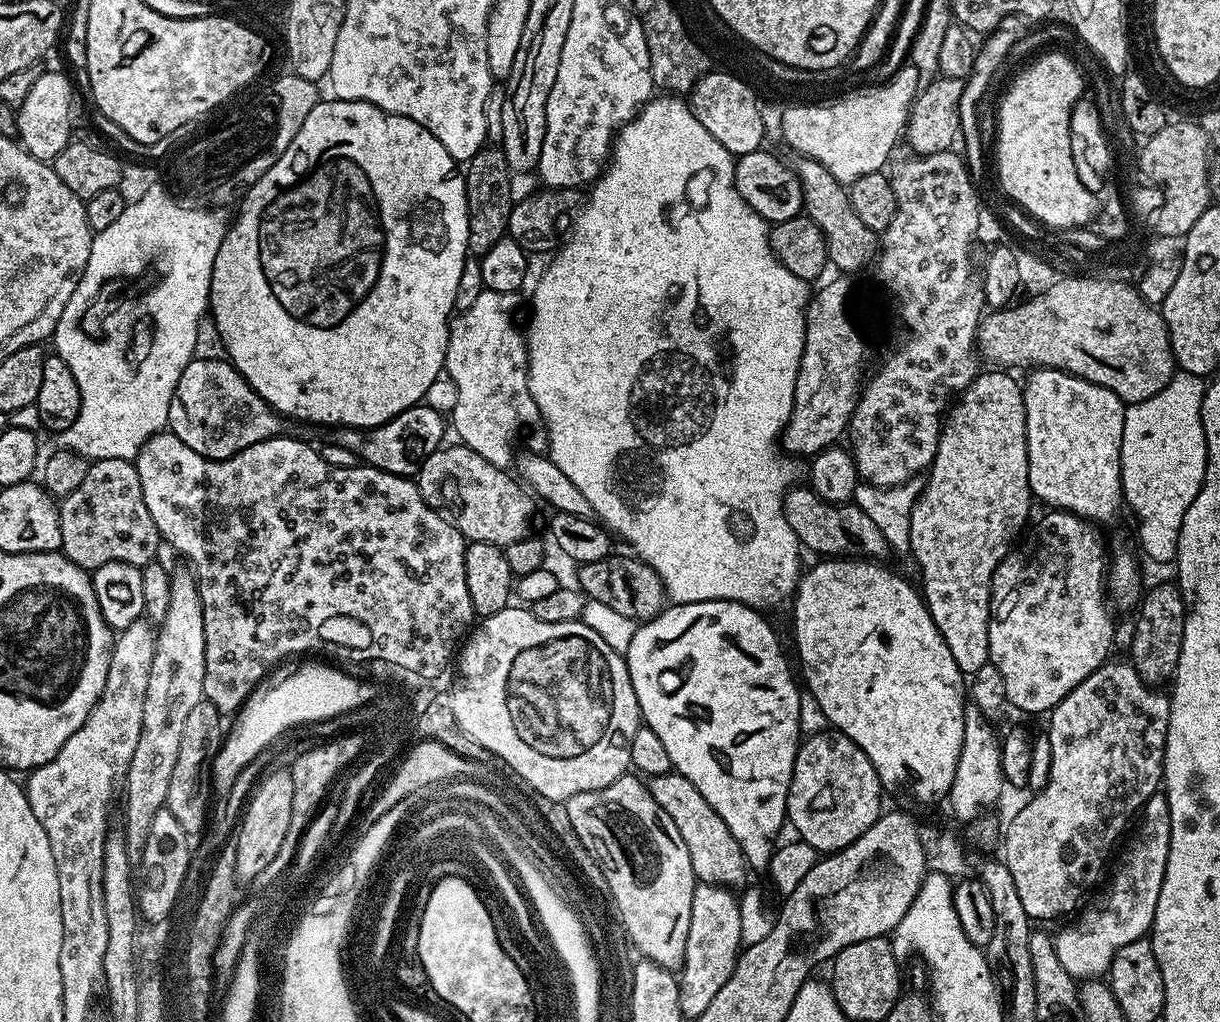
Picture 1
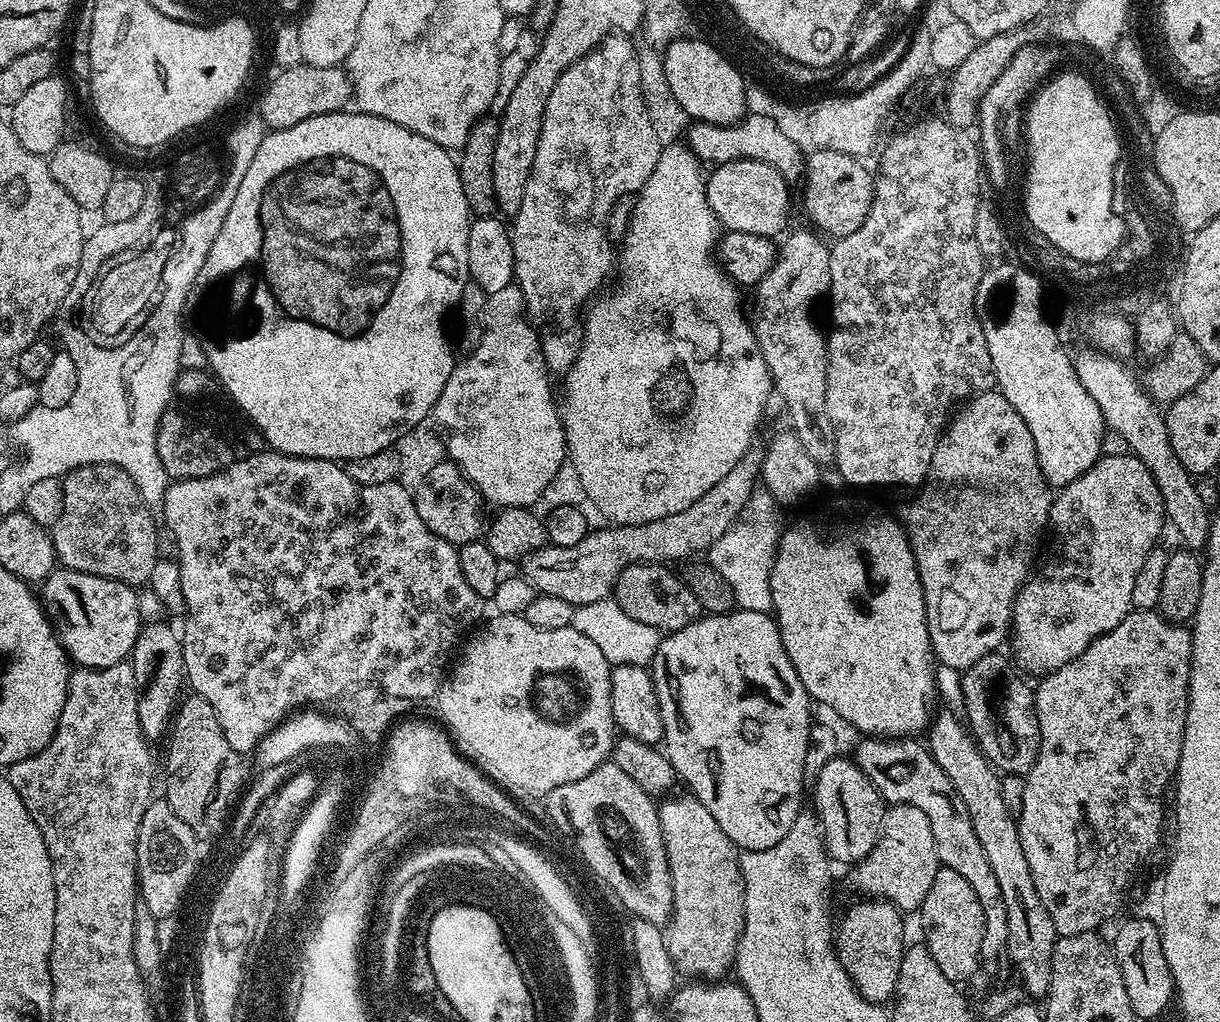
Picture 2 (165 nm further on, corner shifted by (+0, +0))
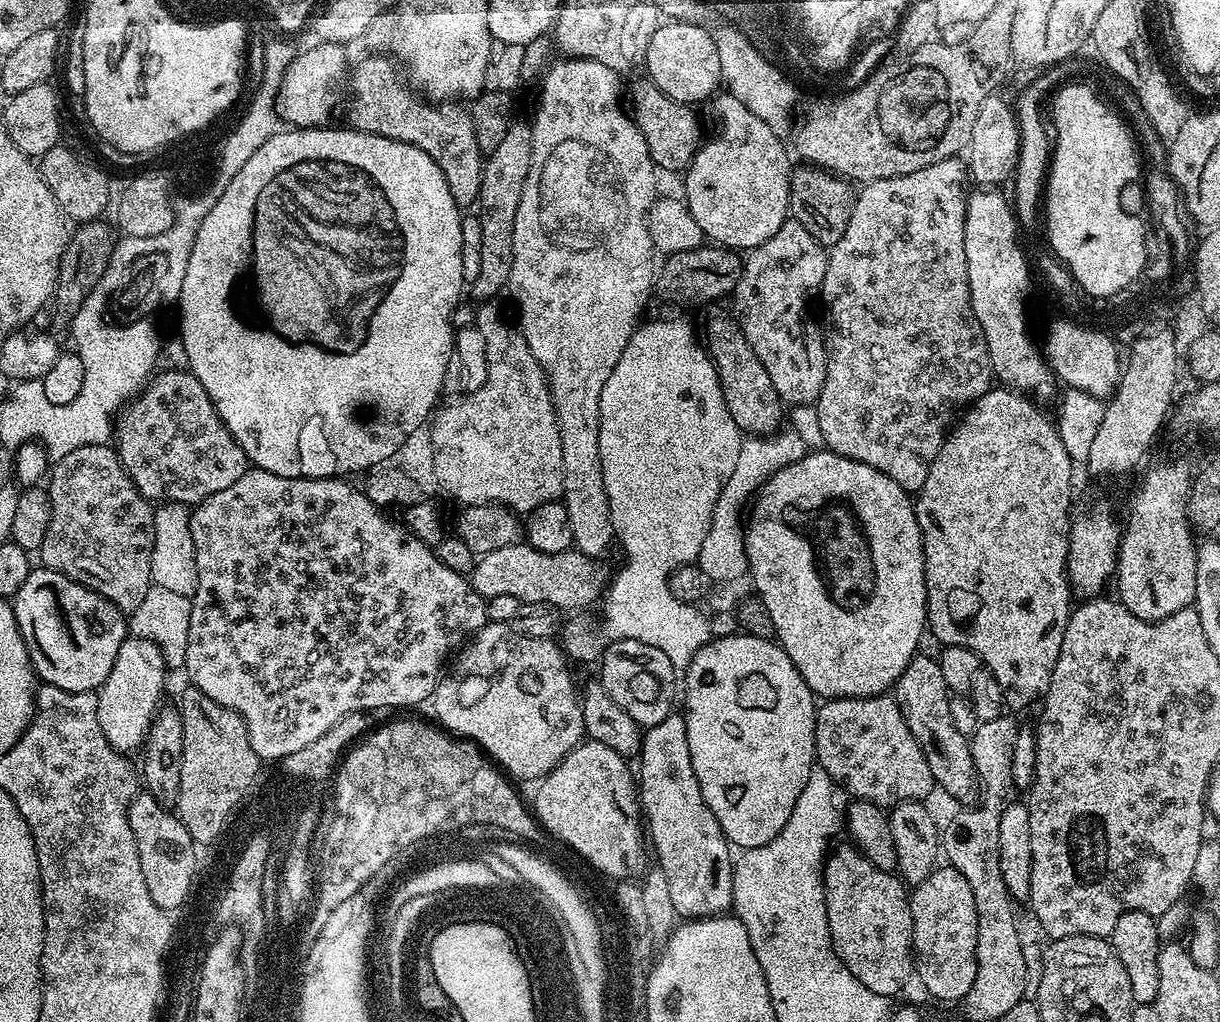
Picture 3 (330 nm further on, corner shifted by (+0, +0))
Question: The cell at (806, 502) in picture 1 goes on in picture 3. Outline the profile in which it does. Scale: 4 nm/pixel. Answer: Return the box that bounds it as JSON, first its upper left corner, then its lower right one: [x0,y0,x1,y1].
[706,315,785,436]

